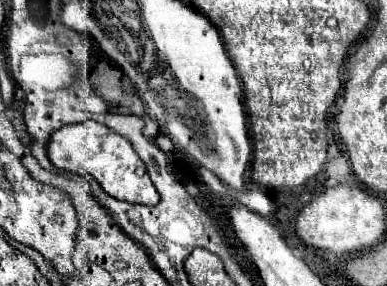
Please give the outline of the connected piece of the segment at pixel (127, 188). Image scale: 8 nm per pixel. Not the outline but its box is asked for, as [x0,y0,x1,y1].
[47,120,159,206]

